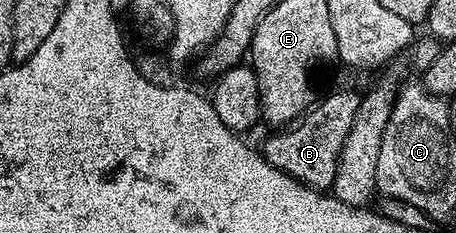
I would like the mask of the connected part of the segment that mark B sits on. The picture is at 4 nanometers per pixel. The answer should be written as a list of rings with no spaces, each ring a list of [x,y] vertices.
[[[332,91],[324,100],[317,102],[299,121],[277,130],[262,146],[262,154],[268,158],[270,165],[282,169],[290,177],[294,177],[300,183],[317,189],[331,188],[336,170],[340,164],[342,145],[346,141],[346,133],[350,133],[350,125],[354,125],[354,113],[358,113],[358,105],[361,96],[352,91]]]

